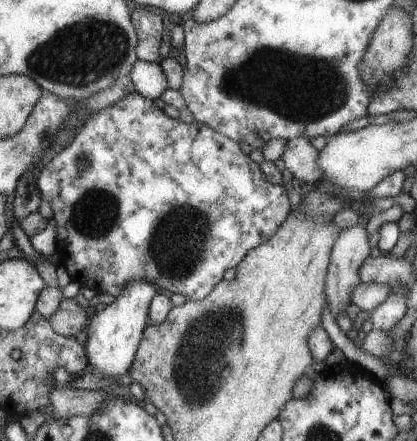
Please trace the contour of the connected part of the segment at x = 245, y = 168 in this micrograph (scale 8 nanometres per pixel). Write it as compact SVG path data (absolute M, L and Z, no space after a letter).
M137 92L126 94L116 105L93 113L74 141L41 170L36 183L43 198L53 206L58 224L57 244L61 263L82 287L93 288L98 293L109 292L117 297L131 281L153 281L157 290L182 294L187 301L205 299L225 277L234 272L247 252L267 242L278 231L292 210L286 188L279 183L271 183L261 172L259 164L255 164L248 154L243 154L237 141L233 142L230 137L197 121L186 124L171 119L153 100Z

